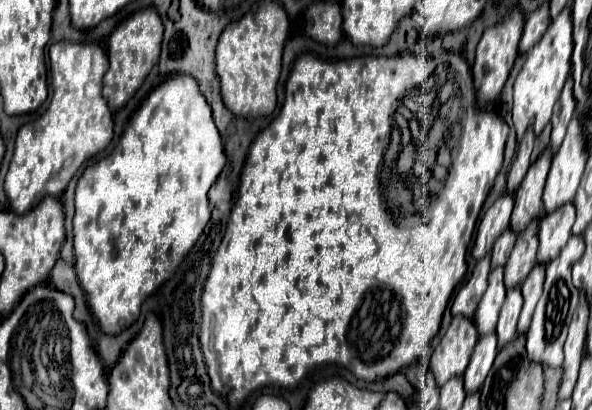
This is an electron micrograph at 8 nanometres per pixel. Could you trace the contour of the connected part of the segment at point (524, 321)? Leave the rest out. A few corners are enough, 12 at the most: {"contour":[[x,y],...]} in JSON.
{"contour":[[537,264],[523,290],[517,332],[525,334],[545,282],[545,266]]}

